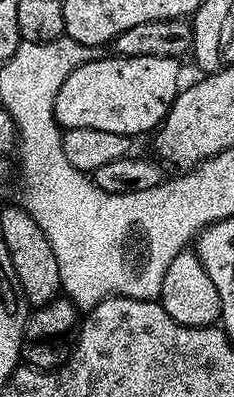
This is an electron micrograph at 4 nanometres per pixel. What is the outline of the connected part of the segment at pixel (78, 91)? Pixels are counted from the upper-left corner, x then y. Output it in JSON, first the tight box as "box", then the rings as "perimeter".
{"box":[53,56,179,136],"perimeter":[[[159,56],[108,57],[94,57],[84,62],[71,72],[71,76],[67,76],[67,80],[63,80],[63,88],[59,88],[53,105],[53,117],[58,126],[65,130],[99,128],[99,132],[126,136],[156,131],[165,121],[165,114],[179,93],[178,59]]]}

